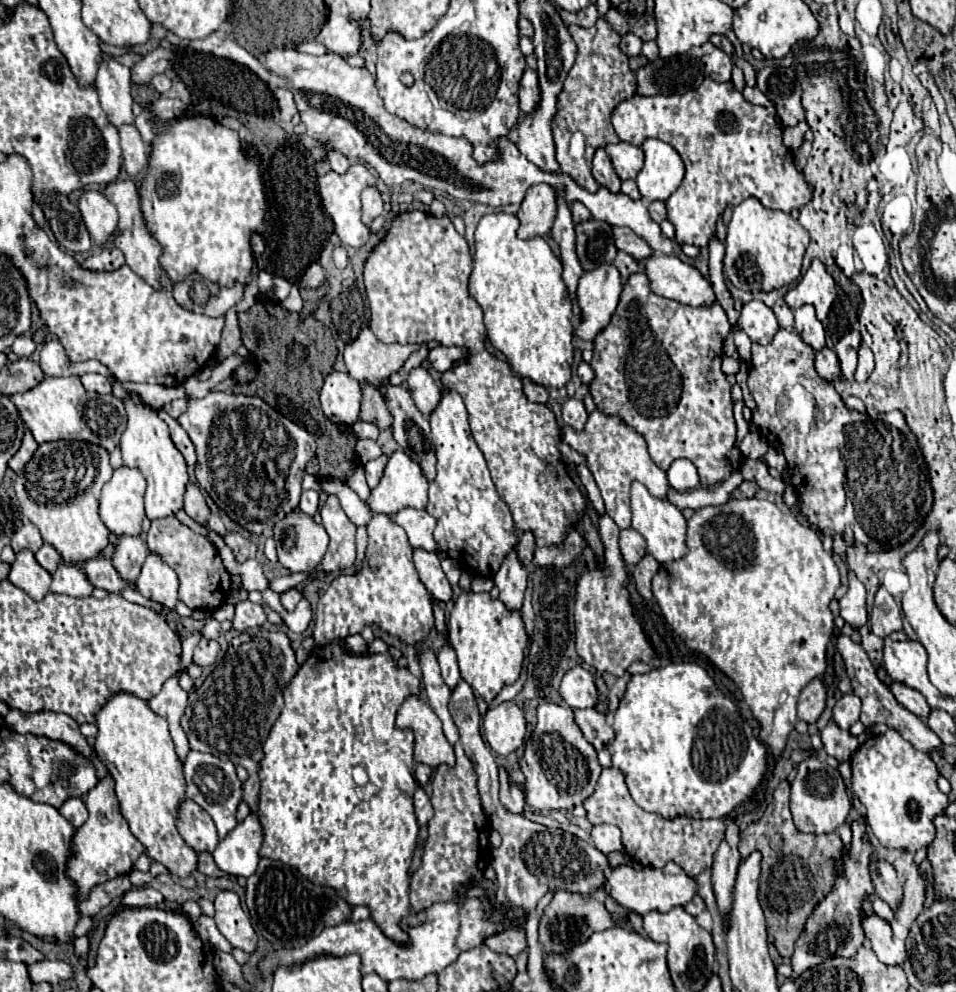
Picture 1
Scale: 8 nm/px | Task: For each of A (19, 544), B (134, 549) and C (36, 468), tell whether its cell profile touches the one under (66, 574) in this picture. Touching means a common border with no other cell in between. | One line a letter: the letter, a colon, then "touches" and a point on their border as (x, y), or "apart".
A: apart
B: apart
C: touches (69, 564)

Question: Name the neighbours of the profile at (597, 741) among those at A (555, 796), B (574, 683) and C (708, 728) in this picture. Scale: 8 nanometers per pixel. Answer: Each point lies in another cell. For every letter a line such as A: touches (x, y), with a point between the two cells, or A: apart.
A: touches (581, 731)
B: touches (584, 707)
C: touches (613, 732)

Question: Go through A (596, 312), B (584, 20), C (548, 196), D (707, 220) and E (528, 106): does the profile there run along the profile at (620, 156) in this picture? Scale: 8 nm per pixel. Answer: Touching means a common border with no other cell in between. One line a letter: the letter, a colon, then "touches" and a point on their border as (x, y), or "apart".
A: apart
B: apart
C: apart
D: touches (630, 143)
E: apart

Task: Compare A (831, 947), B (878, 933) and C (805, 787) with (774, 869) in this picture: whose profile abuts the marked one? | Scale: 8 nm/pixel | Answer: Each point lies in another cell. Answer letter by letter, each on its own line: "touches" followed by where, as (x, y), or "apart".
A: touches (811, 913)
B: apart
C: touches (795, 824)

